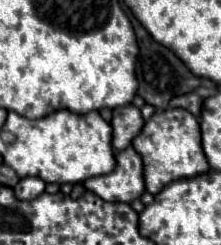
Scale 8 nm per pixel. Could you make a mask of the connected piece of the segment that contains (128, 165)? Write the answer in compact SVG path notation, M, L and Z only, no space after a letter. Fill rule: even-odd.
M135 148L117 152L117 168L111 174L95 176L85 182L85 188L99 194L107 202L133 202L145 192L143 160Z

